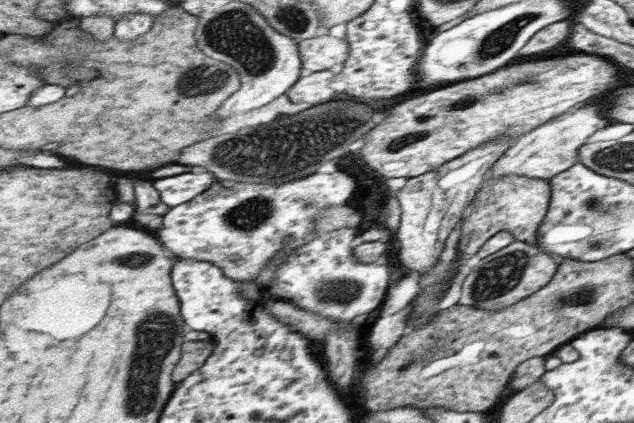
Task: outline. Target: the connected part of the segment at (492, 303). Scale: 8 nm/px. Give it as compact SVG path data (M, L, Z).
M516 241L504 250L483 258L461 284L458 303L480 310L499 311L538 292L555 277L559 260L540 252L536 246L525 241Z

